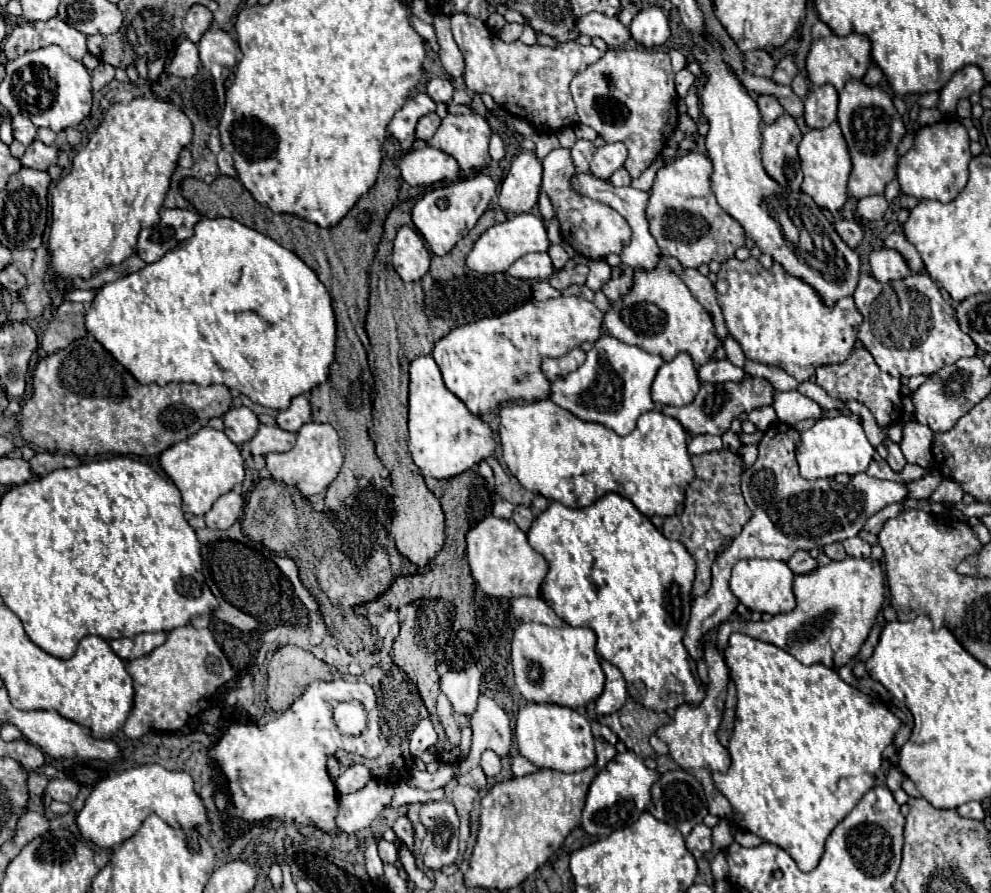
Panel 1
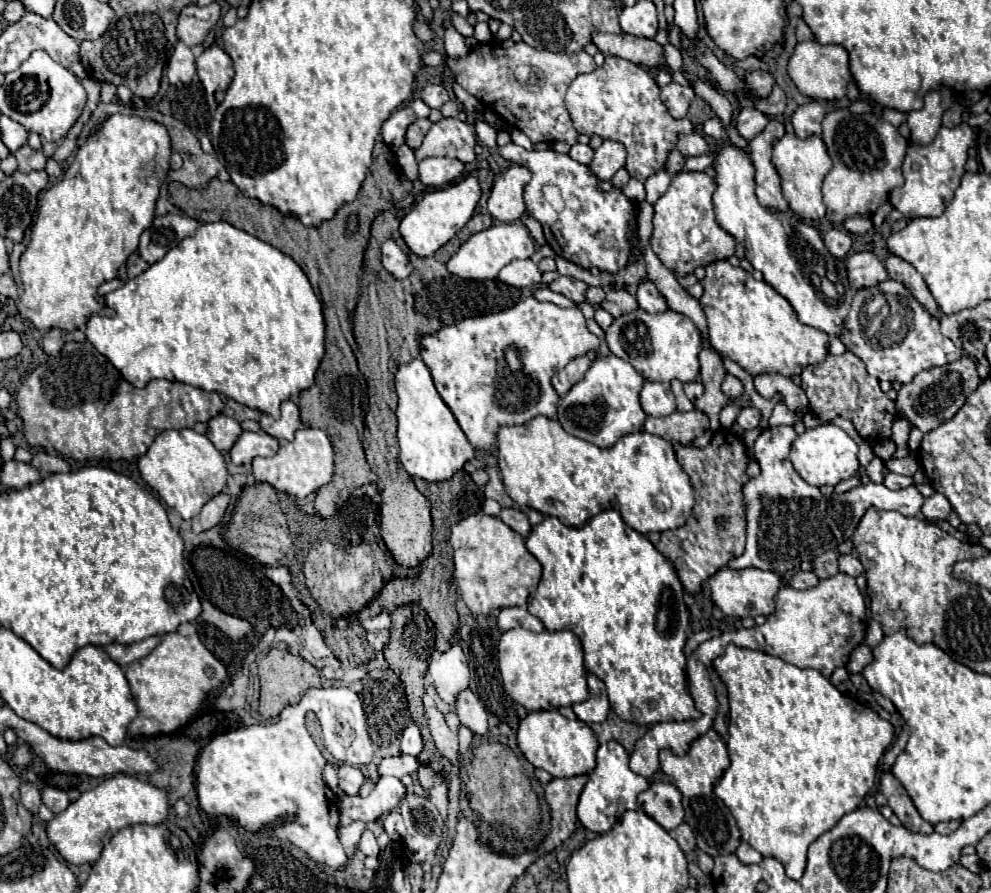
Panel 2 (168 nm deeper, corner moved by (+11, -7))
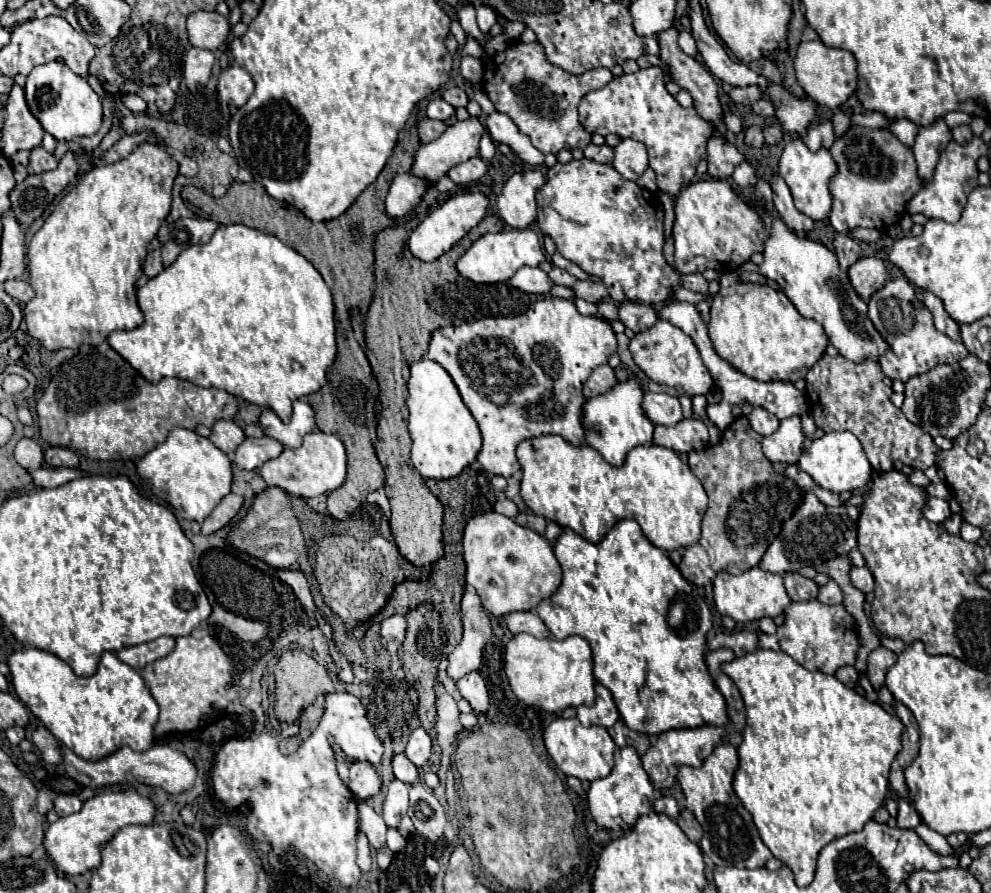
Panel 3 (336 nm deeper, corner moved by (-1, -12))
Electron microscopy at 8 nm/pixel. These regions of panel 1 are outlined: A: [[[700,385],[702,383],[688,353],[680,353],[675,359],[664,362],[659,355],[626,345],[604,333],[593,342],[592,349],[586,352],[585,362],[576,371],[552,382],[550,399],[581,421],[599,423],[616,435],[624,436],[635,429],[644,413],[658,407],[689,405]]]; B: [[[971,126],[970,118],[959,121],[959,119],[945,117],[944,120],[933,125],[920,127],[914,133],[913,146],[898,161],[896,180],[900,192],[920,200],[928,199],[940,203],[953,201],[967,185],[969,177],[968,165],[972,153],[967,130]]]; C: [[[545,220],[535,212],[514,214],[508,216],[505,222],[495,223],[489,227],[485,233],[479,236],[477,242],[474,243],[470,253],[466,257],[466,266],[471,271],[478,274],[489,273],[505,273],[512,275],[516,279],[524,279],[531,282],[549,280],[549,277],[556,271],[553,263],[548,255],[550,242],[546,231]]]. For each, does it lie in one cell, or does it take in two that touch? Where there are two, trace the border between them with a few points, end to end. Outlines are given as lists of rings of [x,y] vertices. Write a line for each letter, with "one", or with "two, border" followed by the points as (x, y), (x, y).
A: two, border (663, 361), (656, 370), (650, 387), (651, 400), (657, 407)
B: one
C: two, border (547, 252), (527, 252), (507, 271)

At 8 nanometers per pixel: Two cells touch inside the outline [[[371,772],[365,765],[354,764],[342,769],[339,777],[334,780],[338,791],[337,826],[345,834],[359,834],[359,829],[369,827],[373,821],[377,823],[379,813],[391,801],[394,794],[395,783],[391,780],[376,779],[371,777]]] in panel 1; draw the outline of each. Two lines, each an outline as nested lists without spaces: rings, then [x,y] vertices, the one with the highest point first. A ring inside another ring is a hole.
[[[354,764],[342,769],[334,784],[339,795],[353,793],[363,789],[371,781],[371,776],[371,772],[365,765]]]
[[[371,778],[371,781],[353,793],[338,796],[337,826],[345,834],[359,834],[359,829],[377,823],[379,813],[391,801],[395,783]]]

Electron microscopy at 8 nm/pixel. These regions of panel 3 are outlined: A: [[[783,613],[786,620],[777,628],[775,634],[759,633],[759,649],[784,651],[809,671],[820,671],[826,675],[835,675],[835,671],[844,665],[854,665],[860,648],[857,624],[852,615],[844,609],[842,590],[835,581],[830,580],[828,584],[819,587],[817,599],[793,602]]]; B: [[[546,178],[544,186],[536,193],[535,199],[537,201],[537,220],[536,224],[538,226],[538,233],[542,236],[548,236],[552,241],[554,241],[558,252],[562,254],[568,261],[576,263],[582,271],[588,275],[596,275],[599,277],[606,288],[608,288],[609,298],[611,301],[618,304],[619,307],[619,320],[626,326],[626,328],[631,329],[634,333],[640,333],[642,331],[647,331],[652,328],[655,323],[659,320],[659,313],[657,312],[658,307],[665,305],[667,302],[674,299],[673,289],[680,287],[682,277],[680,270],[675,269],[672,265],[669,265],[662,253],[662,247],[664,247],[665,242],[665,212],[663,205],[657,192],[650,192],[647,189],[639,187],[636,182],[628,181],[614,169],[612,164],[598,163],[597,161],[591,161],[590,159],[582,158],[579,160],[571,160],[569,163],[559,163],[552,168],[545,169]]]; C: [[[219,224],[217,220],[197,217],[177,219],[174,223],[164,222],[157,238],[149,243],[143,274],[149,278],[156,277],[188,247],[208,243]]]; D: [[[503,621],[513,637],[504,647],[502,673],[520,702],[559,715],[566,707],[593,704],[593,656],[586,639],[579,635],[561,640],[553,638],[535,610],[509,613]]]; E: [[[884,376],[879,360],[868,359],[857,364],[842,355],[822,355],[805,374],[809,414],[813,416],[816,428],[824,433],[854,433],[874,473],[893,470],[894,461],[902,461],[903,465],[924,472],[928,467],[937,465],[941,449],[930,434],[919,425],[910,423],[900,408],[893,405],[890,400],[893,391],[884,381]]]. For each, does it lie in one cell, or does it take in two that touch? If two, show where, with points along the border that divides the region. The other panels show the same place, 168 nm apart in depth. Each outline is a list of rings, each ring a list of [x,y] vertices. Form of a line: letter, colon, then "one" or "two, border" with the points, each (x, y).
A: two, border (817, 597), (826, 604), (842, 604)
B: two, border (618, 305), (624, 300), (635, 300), (657, 307)
C: two, border (157, 238), (160, 243), (160, 260), (165, 267)
D: two, border (513, 635), (517, 632), (527, 632), (537, 638), (551, 636)
E: one

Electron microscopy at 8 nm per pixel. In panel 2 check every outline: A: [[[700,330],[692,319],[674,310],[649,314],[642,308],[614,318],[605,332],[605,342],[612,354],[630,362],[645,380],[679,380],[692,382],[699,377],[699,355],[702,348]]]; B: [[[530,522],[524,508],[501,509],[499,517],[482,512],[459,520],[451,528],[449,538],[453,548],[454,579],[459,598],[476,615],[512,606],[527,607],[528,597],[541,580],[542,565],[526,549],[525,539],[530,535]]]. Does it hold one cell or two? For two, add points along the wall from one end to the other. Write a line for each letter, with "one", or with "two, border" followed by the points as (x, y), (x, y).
A: one
B: two, border (499, 516), (512, 528), (524, 539)

